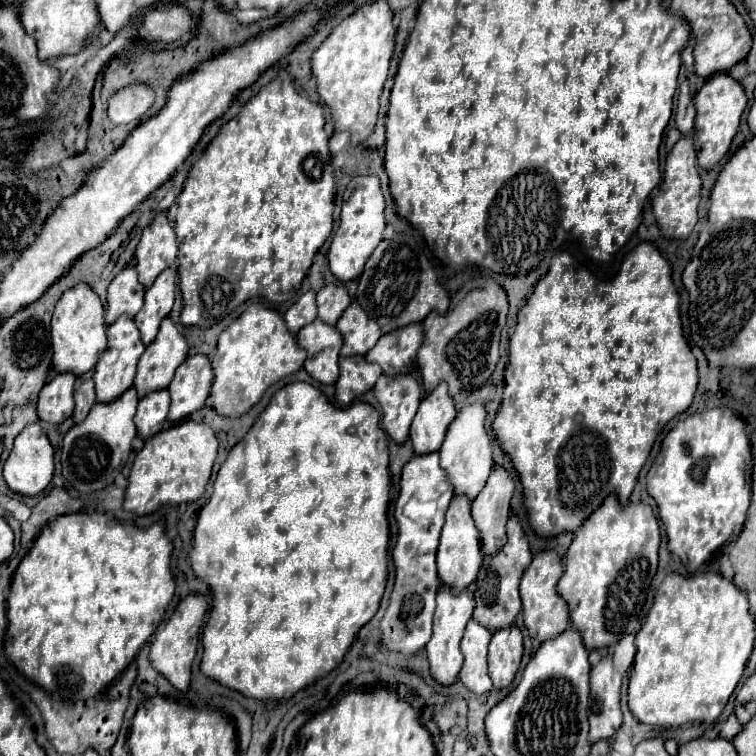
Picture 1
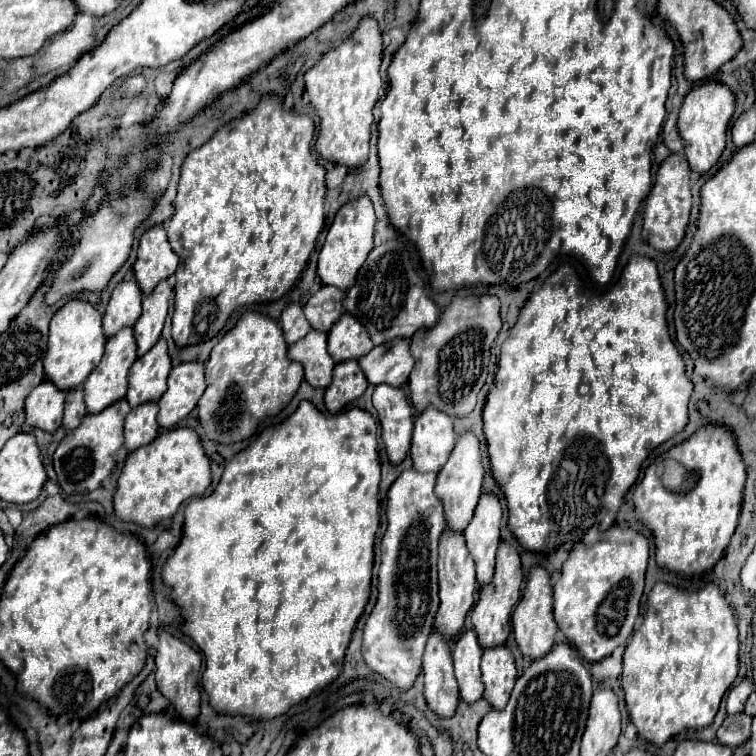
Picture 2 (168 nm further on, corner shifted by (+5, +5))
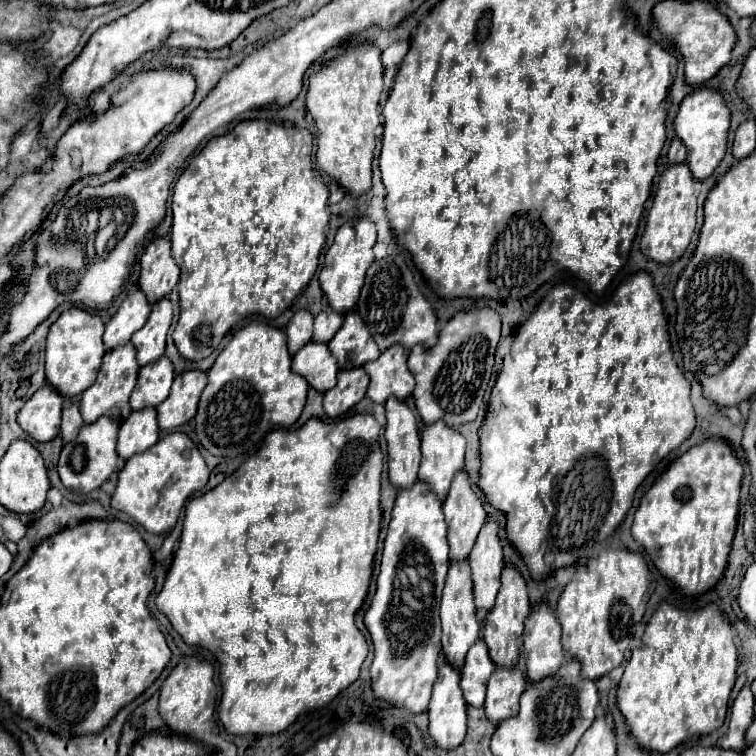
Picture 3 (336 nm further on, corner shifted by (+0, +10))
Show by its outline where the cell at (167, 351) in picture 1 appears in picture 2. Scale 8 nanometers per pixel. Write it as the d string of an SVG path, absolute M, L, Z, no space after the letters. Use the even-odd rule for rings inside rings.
M165 338L135 360L129 370L129 390L127 402L129 406L139 406L141 402L157 402L161 394L167 390L167 376L171 372L171 356L167 350Z

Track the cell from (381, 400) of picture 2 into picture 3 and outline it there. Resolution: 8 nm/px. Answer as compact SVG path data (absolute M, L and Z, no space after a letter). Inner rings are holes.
M390 397L386 401L386 443L388 443L388 481L396 489L408 489L418 481L420 433L412 409Z

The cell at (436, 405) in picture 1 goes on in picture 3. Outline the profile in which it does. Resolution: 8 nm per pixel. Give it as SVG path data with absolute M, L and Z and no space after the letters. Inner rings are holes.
M442 421L422 431L422 463L418 479L426 481L434 495L444 501L454 473L464 469L464 437Z

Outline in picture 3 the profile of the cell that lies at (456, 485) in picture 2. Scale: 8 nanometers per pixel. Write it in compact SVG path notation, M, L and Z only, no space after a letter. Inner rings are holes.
M460 471L444 501L444 515L448 525L448 545L452 561L466 561L474 541L486 523L486 511L480 497L470 489L468 475Z

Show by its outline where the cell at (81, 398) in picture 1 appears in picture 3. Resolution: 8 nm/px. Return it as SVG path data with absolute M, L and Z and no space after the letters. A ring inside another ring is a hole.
M68 405L62 413L62 429L60 429L60 437L64 443L70 443L74 441L74 437L78 435L80 427L84 425L82 421L82 415L80 415L80 409L78 405Z

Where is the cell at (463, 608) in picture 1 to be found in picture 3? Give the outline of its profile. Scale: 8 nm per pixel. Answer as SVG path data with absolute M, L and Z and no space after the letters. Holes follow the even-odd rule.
M444 663L434 683L428 707L428 733L436 747L452 751L464 741L466 707L460 689L460 671Z

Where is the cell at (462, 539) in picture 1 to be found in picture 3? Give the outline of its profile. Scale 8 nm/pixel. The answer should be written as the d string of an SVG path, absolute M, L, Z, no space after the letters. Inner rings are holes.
M468 561L450 563L450 571L446 577L446 587L444 587L444 595L442 595L442 605L440 605L440 621L442 621L444 657L454 669L460 669L464 665L468 649L480 639L480 623L476 621L474 591L472 591Z

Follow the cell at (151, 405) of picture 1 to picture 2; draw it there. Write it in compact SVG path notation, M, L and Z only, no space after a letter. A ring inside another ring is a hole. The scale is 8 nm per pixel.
M145 402L127 414L127 418L125 418L125 446L127 446L127 450L145 446L157 436L157 432L159 432L157 412L159 412L159 406L155 402Z

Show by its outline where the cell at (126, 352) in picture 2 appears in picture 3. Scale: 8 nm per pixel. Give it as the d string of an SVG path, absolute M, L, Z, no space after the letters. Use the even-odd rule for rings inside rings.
M126 343L122 347L108 351L102 359L102 369L98 373L96 383L90 389L86 389L82 393L82 399L80 399L84 423L94 423L100 417L108 417L116 423L126 419L132 413L128 401L130 401L130 393L136 385L136 377L138 377L138 363L136 363L136 349L132 343Z

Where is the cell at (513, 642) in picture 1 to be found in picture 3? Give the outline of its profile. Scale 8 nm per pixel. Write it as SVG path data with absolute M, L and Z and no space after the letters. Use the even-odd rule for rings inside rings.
M496 667L494 675L488 681L488 693L484 703L486 717L490 717L490 721L494 721L496 725L504 719L516 717L522 689L526 689L526 681L522 679L518 667Z

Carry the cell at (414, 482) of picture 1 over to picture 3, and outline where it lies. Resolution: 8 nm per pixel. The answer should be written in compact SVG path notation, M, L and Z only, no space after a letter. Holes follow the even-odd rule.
M418 481L414 487L402 489L396 497L390 529L384 541L380 575L376 579L376 593L364 615L364 625L374 645L374 661L370 667L374 697L394 707L408 709L412 715L424 713L428 709L432 685L438 677L438 667L440 667L438 659L442 651L442 643L440 643L442 627L440 627L438 611L440 611L440 597L442 597L448 567L450 567L450 559L448 559L446 521L442 513L442 503L436 499L436 495L430 491L426 483Z

